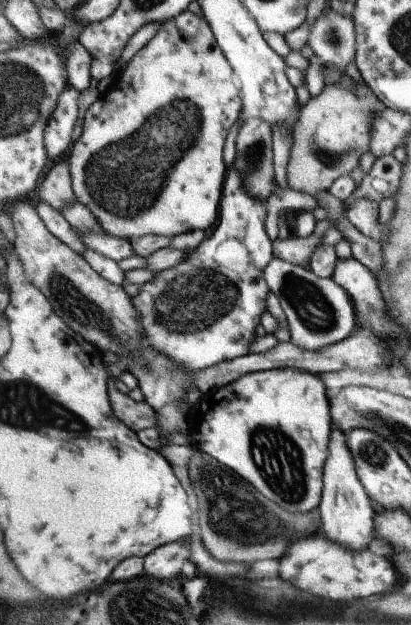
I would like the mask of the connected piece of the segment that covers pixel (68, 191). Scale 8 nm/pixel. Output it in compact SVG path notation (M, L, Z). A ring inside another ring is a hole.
M57 163L53 169L45 173L36 196L43 199L45 203L53 205L57 211L63 211L65 207L73 205L77 201L77 196L72 182L70 164Z

